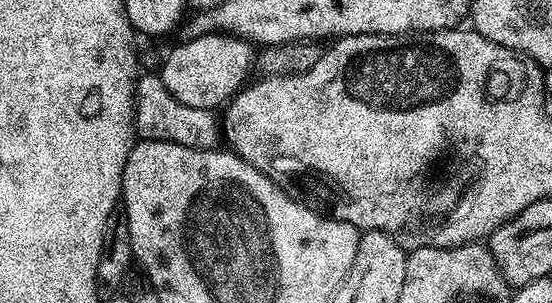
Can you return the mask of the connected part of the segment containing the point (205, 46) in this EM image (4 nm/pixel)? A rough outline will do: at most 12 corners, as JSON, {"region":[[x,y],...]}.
{"region":[[211,32],[177,42],[163,86],[220,109],[245,87],[254,45]]}

